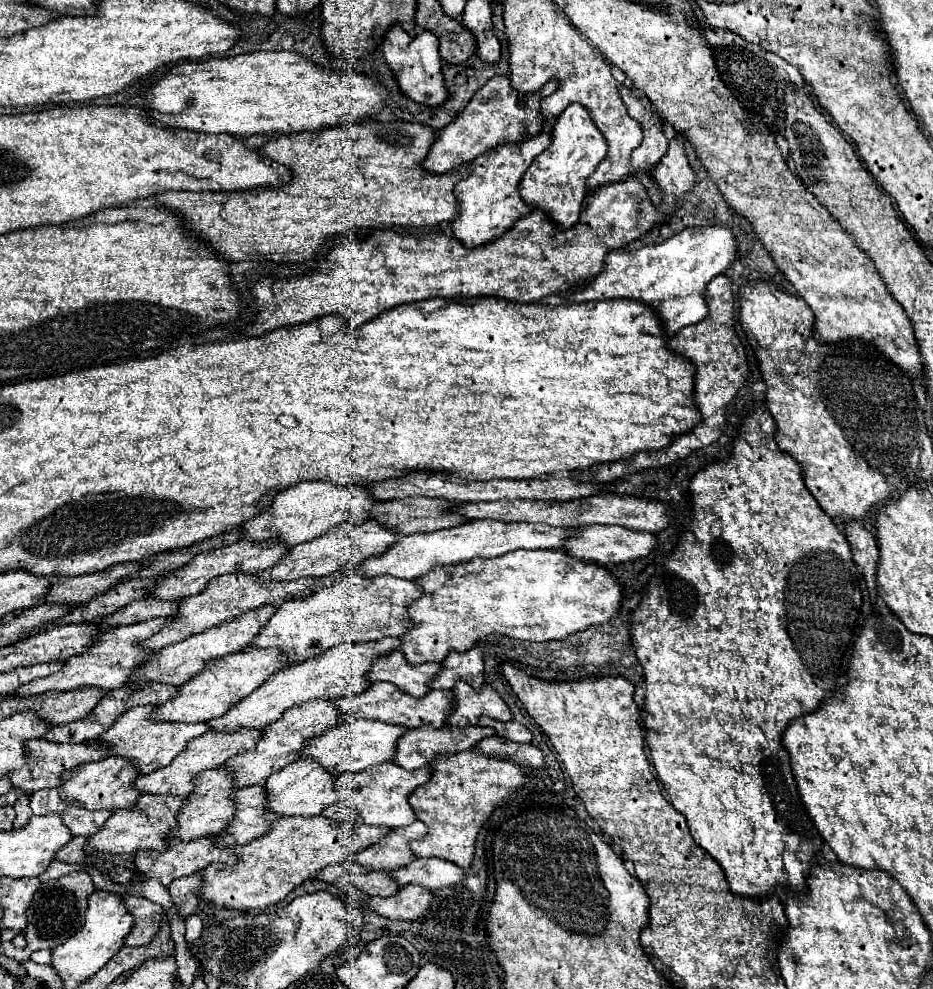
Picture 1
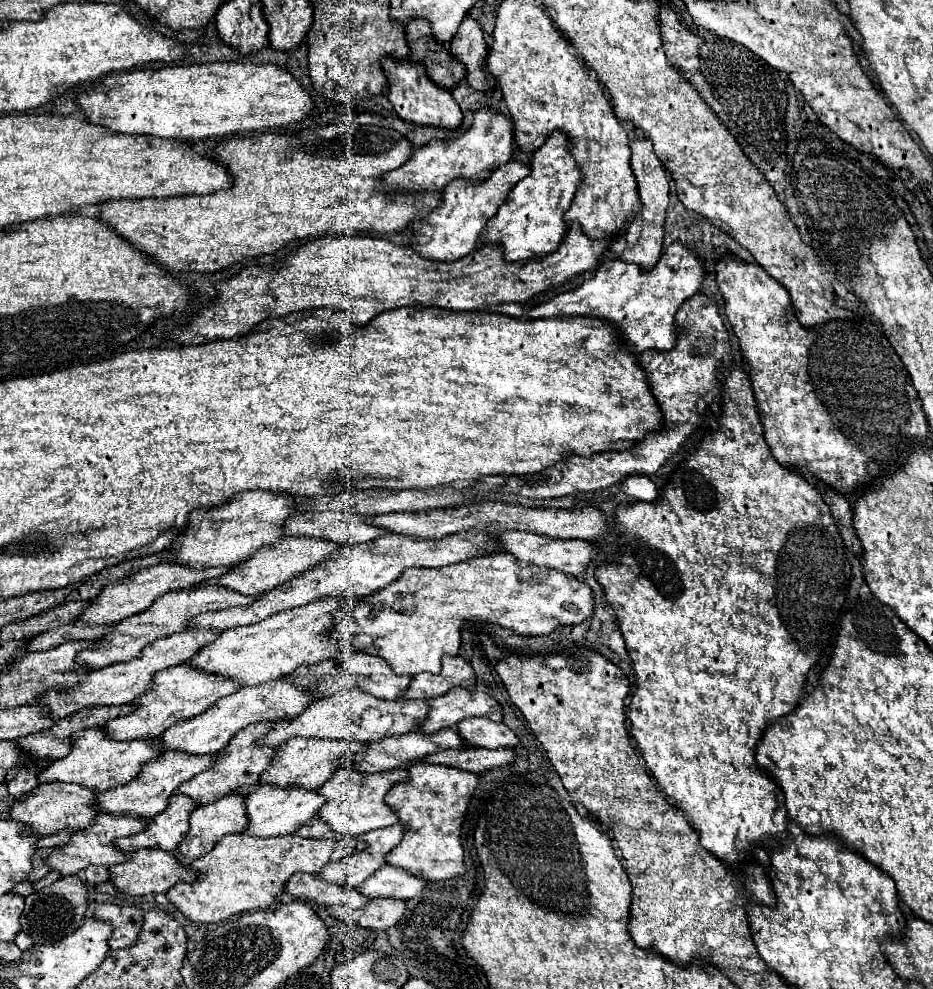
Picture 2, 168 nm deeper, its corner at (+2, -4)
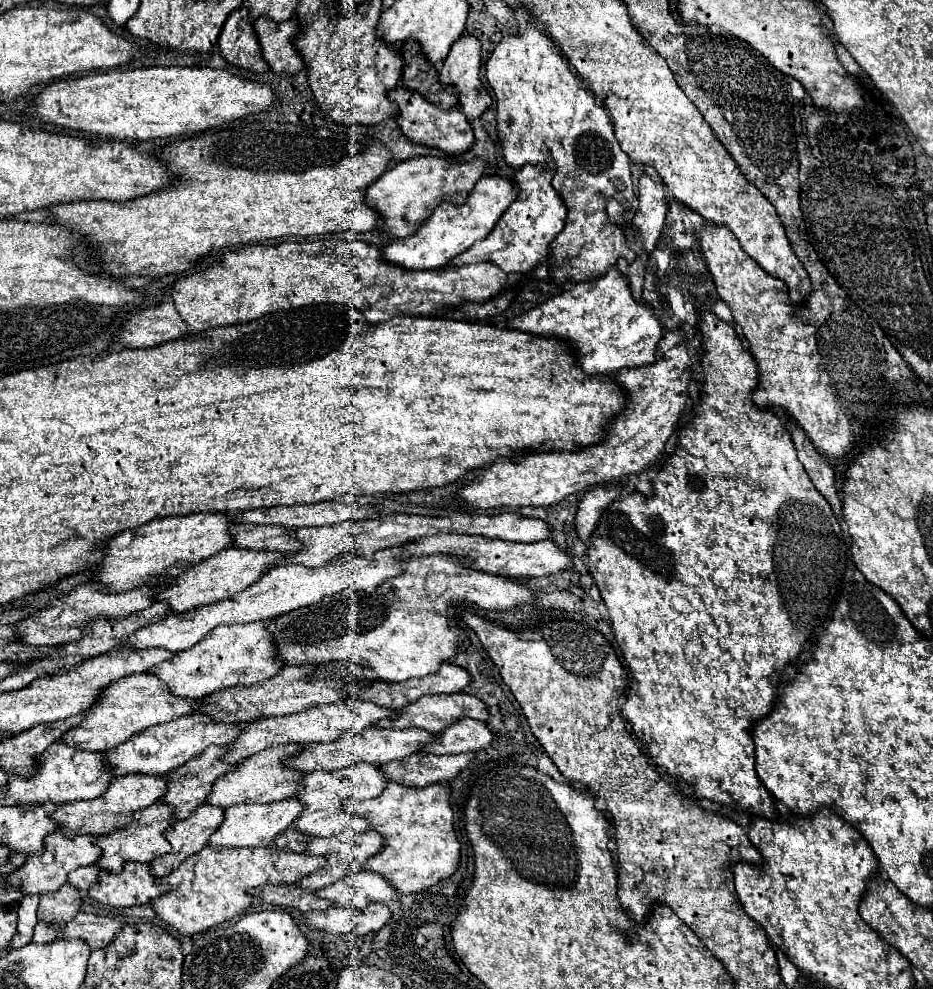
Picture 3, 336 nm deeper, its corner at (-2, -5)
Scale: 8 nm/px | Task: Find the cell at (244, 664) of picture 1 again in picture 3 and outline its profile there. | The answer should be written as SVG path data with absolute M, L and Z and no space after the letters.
M140 673L140 675L124 677L124 681L118 681L116 685L112 685L112 689L104 691L102 701L96 703L92 711L86 713L82 725L64 733L62 741L86 751L110 751L120 743L128 741L138 731L174 721L184 715L198 713L202 707L204 707L202 699L176 697L170 693L168 685L164 685L156 675Z

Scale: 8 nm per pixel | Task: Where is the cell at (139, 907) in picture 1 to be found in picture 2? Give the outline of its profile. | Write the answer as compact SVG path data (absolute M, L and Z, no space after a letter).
M96 904L92 908L92 916L112 926L112 936L108 938L108 946L116 950L116 948L128 948L136 942L142 928L144 912L134 906L120 908L114 904Z

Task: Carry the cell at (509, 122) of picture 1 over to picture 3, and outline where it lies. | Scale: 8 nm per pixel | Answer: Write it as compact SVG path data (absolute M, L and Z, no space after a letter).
M424 155L424 157L414 157L396 163L392 169L388 169L378 181L374 181L368 187L366 193L366 203L374 209L380 211L384 217L384 233L388 237L408 237L418 231L418 227L428 219L430 211L440 205L442 201L452 201L452 203L462 203L466 201L478 183L480 177L484 177L488 169L488 161L482 157L474 157L472 161L458 163L446 159L446 157L436 157L436 155Z

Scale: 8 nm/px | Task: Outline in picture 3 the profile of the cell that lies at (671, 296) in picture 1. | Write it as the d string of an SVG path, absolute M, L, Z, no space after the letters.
M612 265L602 277L584 283L566 283L564 291L526 313L508 321L510 327L534 333L534 335L556 335L574 345L580 367L588 375L612 375L622 367L648 365L656 361L656 347L662 339L662 323L656 311L632 297L628 279Z

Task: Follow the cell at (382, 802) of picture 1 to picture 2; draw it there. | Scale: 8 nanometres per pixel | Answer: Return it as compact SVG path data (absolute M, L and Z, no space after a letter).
M338 768L334 776L330 776L316 792L326 796L324 806L320 808L318 816L322 822L326 822L334 832L338 834L350 834L350 836L360 836L364 832L376 830L376 828L386 828L396 824L396 814L390 810L390 806L384 802L384 796L388 790L402 782L408 780L408 770L396 770L396 772L376 772L376 774L364 774L356 772L350 768Z

